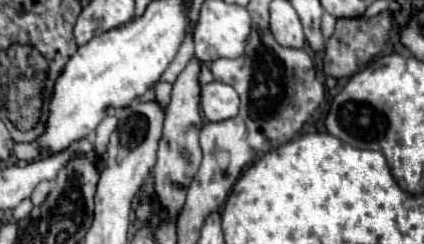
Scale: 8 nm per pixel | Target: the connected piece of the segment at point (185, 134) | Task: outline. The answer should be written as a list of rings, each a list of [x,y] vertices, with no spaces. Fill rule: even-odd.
[[[191,58],[185,70],[177,76],[173,84],[171,102],[167,106],[167,118],[163,128],[163,138],[159,142],[157,150],[157,164],[153,168],[153,180],[155,180],[155,192],[159,196],[159,202],[163,206],[163,212],[167,220],[173,220],[179,216],[185,196],[189,190],[189,184],[201,164],[201,148],[199,148],[199,132],[203,126],[199,102],[201,102],[201,86],[199,86],[199,72],[201,62],[197,58]]]

